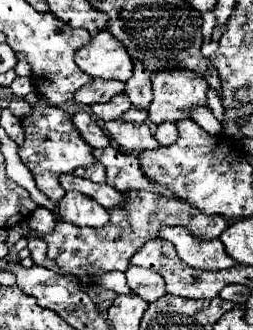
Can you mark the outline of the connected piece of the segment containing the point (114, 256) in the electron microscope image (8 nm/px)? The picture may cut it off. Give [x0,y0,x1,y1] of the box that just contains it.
[26,190,229,288]

